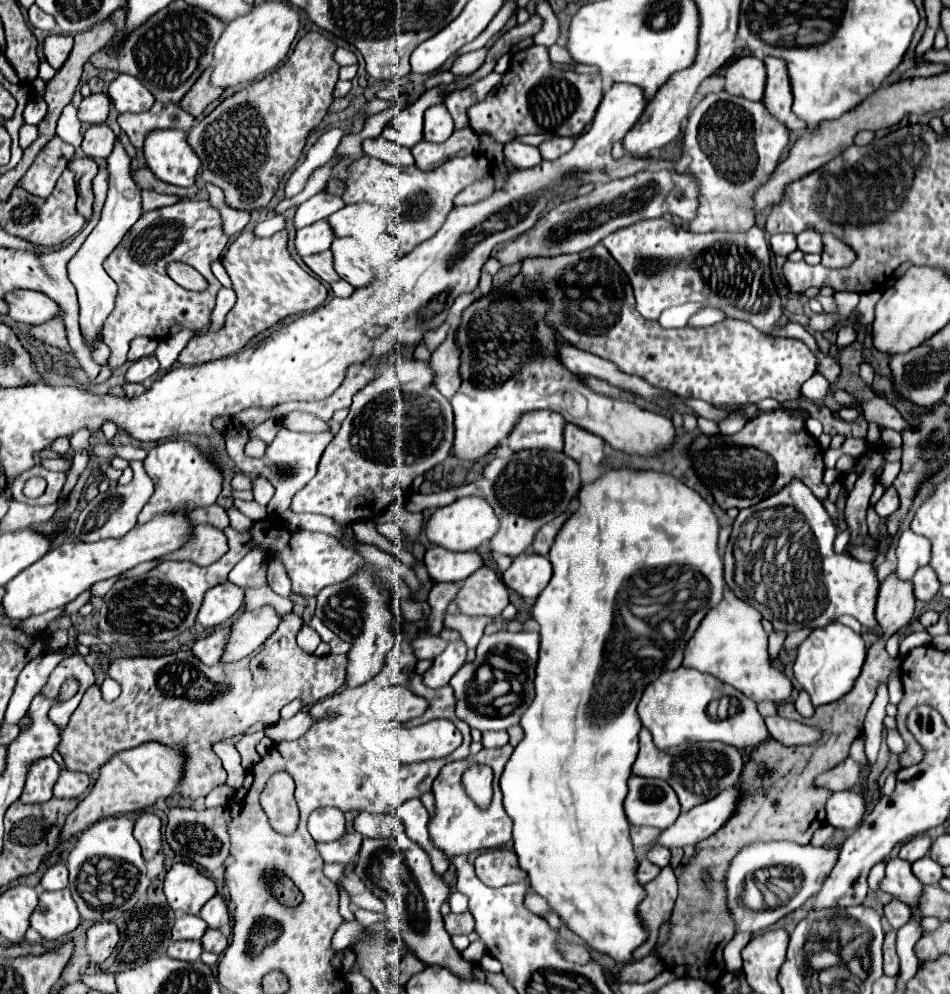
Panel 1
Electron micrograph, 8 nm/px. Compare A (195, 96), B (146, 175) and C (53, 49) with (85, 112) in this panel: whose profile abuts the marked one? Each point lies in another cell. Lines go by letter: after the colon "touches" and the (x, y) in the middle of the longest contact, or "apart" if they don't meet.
A: apart
B: apart
C: apart

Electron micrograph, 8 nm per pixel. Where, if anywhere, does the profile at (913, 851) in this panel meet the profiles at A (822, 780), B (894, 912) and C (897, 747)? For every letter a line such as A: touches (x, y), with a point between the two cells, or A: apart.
A: apart
B: apart
C: apart

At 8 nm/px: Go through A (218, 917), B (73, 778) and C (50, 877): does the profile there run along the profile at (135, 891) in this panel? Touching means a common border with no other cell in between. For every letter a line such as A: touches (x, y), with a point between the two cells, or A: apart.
A: apart
B: apart
C: touches (67, 874)

